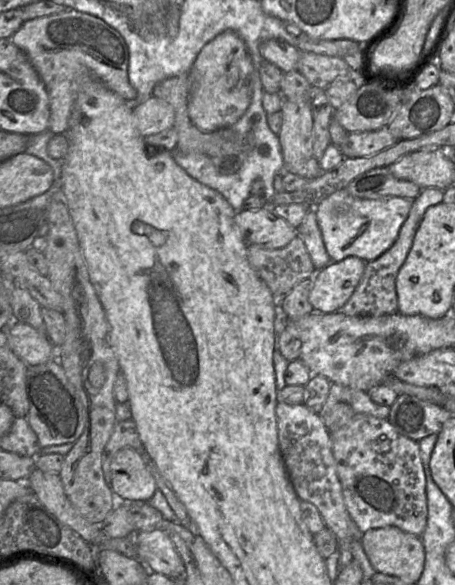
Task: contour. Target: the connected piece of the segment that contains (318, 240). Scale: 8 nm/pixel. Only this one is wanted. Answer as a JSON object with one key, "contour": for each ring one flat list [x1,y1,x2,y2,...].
{"contour":[[314,208,307,212,297,231,305,244,315,269,318,271,325,268,330,263,330,257,324,245]]}

